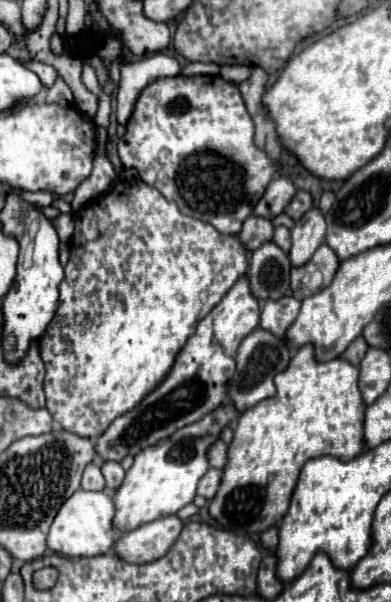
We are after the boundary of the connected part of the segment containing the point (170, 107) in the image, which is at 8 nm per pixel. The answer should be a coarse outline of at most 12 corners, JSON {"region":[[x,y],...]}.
{"region":[[158,78],[118,156],[236,236],[278,172],[236,84]]}

